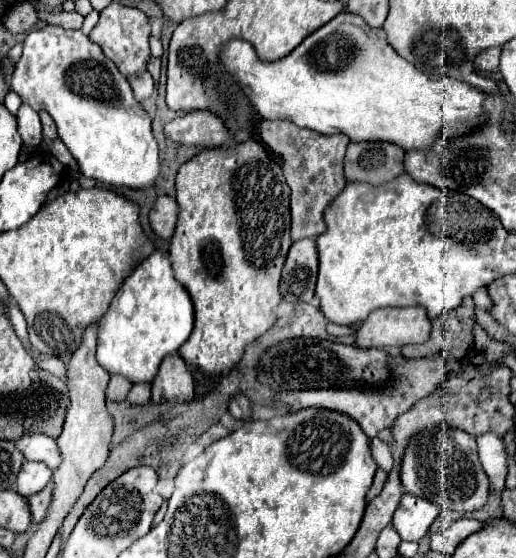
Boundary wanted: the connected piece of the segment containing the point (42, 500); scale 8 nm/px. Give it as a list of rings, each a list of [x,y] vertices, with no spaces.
[[[54,483],[46,485],[38,495],[32,495],[28,501],[30,501],[30,509],[32,509],[32,515],[34,515],[34,523],[40,523],[46,513],[48,513],[48,507],[50,507],[50,501],[52,501],[52,489],[54,489]]]

